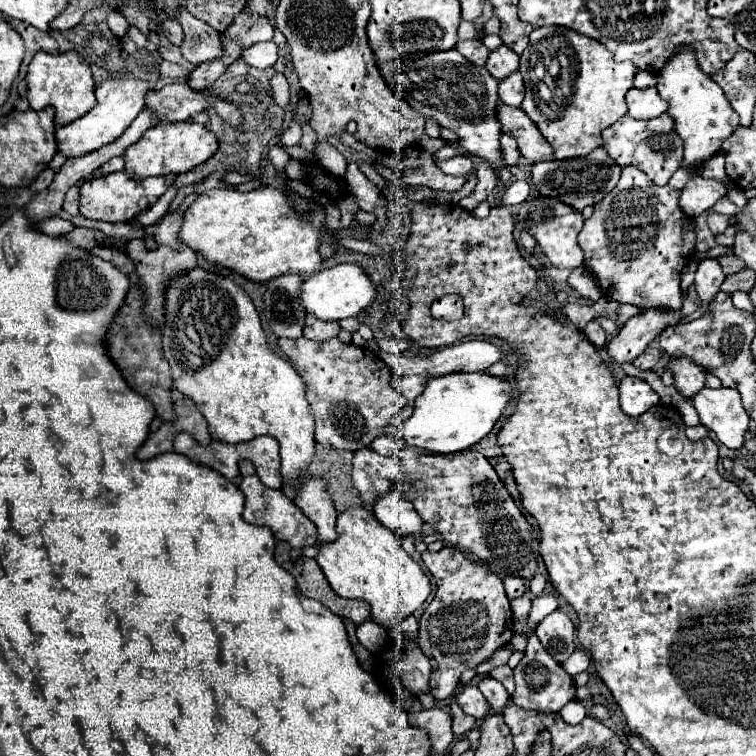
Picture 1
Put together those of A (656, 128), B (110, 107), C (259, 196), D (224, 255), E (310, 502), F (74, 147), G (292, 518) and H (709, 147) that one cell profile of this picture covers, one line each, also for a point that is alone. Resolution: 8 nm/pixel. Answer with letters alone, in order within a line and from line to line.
A
B F
C D
E
G
H

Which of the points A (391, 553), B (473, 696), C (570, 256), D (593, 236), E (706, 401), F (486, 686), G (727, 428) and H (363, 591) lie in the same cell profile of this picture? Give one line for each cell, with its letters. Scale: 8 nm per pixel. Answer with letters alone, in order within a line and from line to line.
A H
B
C
D
E G
F

